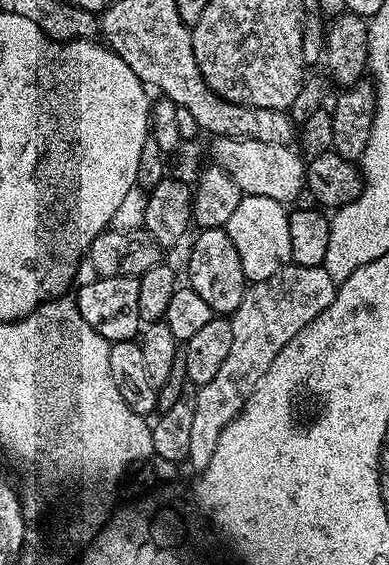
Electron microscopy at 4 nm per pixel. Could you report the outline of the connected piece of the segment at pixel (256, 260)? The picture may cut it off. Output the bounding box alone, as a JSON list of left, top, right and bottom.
[226,195,291,282]

